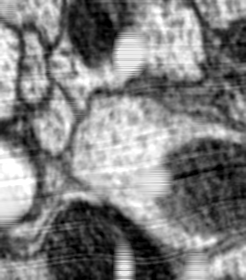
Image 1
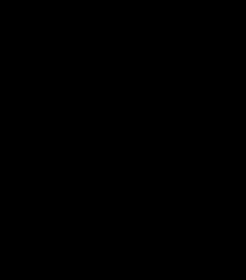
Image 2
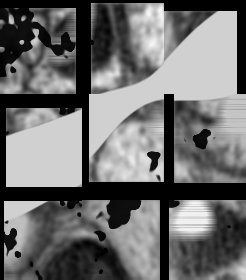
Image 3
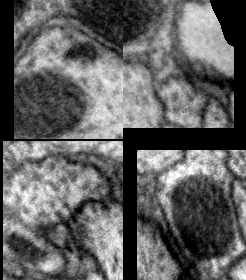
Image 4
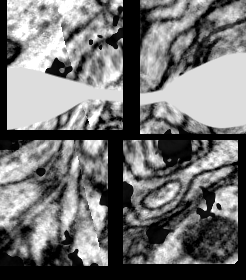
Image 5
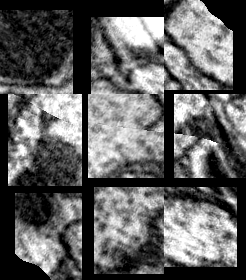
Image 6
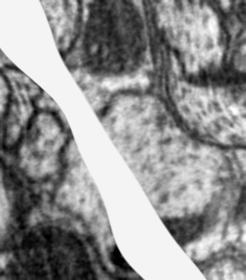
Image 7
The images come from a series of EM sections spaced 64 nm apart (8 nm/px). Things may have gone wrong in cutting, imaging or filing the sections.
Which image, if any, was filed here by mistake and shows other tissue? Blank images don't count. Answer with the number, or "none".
5

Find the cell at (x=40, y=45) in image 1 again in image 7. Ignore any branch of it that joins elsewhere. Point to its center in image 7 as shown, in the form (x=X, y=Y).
(x=24, y=89)

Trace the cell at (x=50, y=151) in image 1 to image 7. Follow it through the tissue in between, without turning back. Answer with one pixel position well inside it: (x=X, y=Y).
(x=42, y=146)

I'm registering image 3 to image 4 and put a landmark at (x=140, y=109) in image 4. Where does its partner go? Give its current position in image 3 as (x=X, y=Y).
(x=115, y=170)

